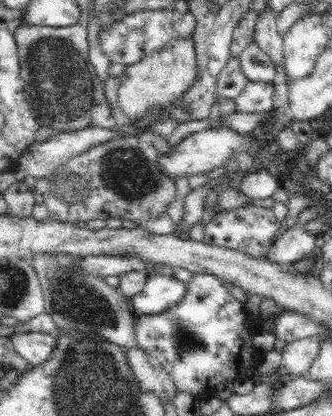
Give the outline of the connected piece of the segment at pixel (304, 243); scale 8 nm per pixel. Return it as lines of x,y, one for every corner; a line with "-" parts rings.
293,224
274,238
264,258
272,263
287,264
300,259
300,256
316,252
314,241
315,236
306,233
300,224

